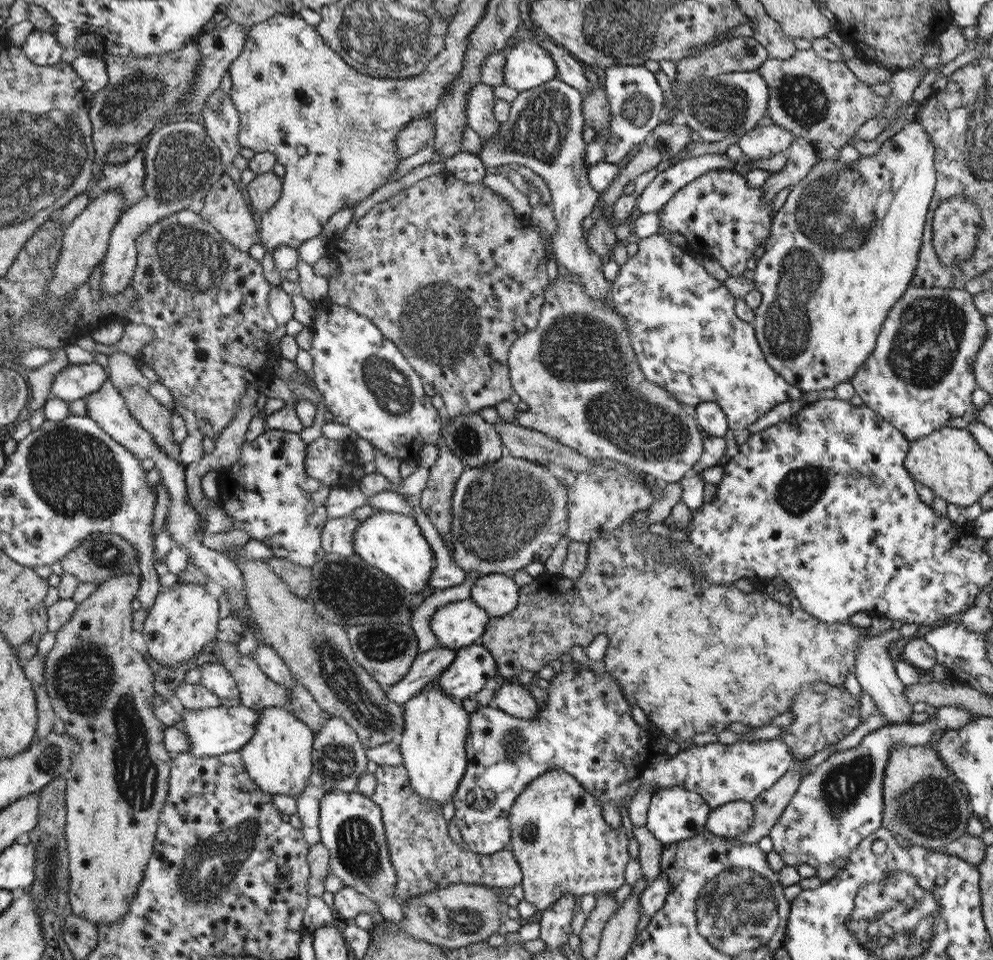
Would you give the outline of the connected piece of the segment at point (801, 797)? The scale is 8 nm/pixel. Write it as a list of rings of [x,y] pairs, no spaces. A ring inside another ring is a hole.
[[[944,706],[933,711],[933,717],[925,723],[887,724],[869,732],[856,747],[833,752],[814,772],[810,772],[801,780],[792,800],[780,815],[778,822],[771,828],[769,836],[773,842],[773,850],[780,854],[786,865],[794,867],[809,864],[814,868],[820,868],[838,858],[846,860],[867,836],[882,827],[883,778],[891,750],[898,745],[924,745],[936,732],[942,733],[949,728],[958,730],[966,726],[973,716],[975,714],[966,709]]]

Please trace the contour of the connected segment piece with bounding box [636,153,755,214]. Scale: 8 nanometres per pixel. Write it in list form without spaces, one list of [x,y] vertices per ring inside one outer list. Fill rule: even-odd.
[[[726,153],[706,154],[698,158],[683,160],[658,173],[637,198],[636,208],[641,214],[658,213],[681,188],[686,187],[705,172],[721,168],[734,170],[733,165],[747,165],[754,164],[754,162],[746,156],[742,156],[735,162],[730,160]]]

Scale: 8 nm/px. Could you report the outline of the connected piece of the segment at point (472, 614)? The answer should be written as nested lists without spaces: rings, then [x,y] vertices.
[[[469,598],[439,607],[429,626],[438,640],[437,646],[457,650],[481,638],[489,621],[487,610]]]

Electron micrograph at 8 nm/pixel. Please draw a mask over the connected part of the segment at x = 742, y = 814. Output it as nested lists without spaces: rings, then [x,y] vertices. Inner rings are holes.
[[[736,801],[711,809],[707,829],[719,837],[732,838],[746,832],[754,822],[751,802]]]

